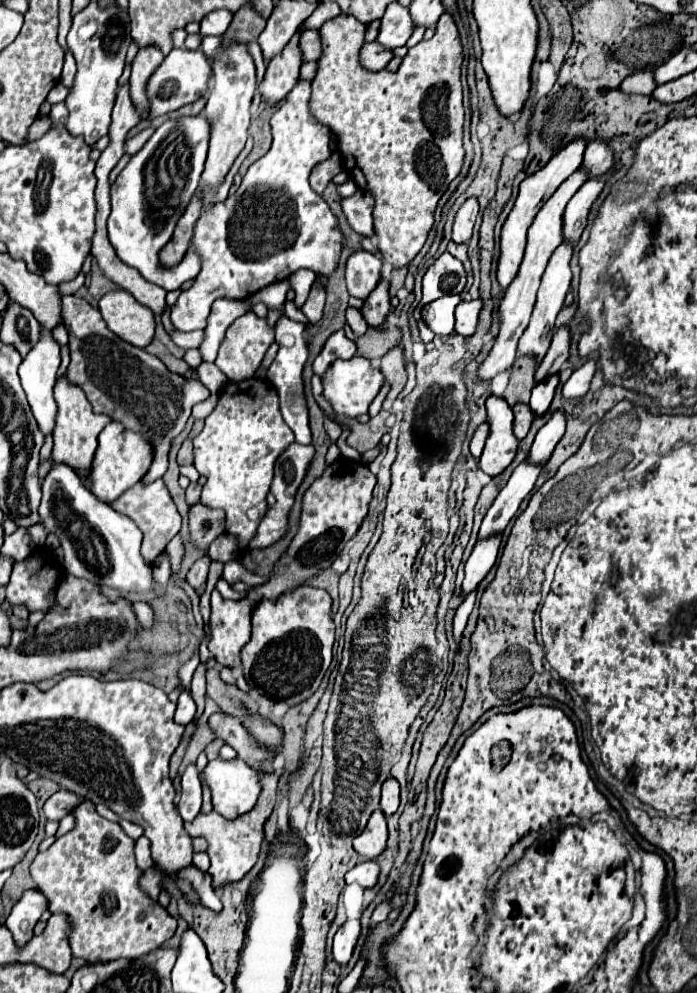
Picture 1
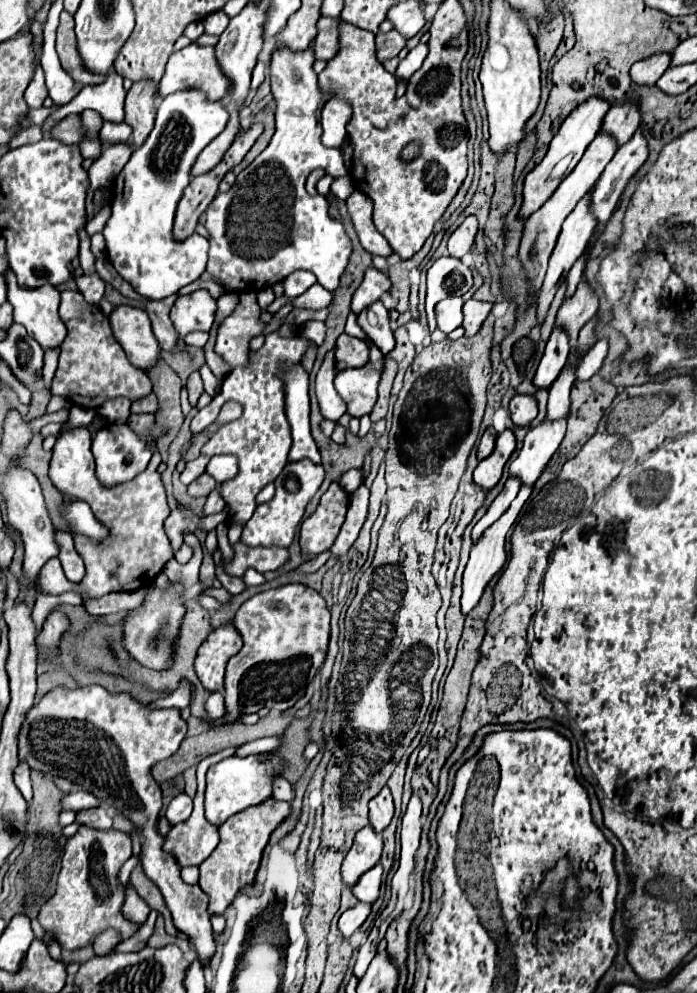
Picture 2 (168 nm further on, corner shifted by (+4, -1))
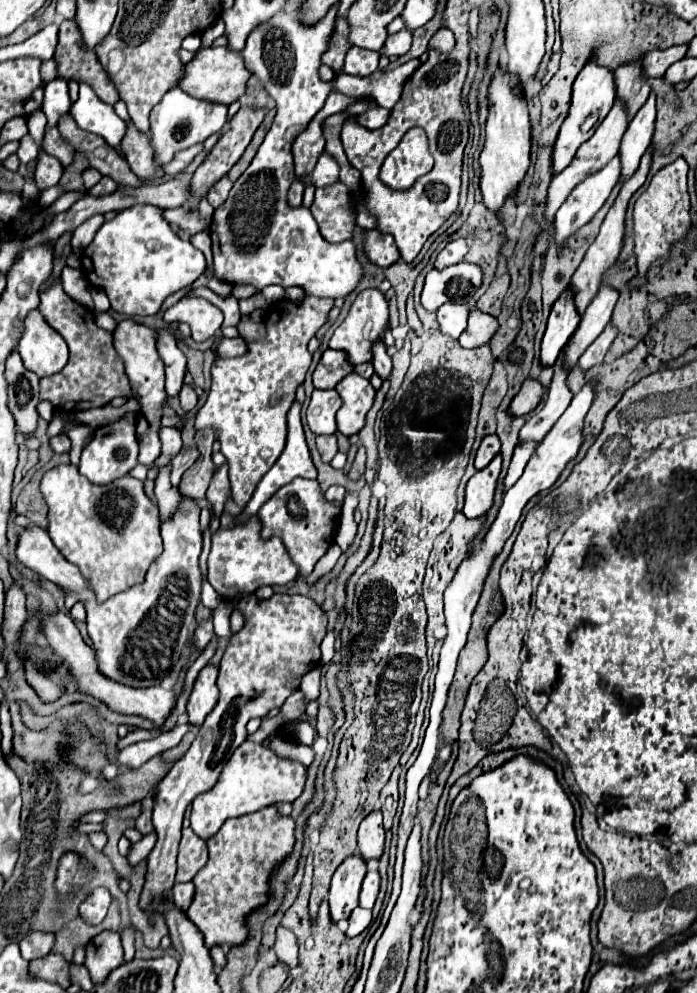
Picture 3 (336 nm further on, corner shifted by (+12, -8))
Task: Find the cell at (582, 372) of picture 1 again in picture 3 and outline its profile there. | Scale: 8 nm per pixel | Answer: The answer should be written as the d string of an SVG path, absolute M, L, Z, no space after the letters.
M608 324L608 326L604 328L604 332L602 332L602 334L588 346L588 350L580 356L578 364L580 364L582 372L586 372L586 370L590 370L592 366L598 366L598 364L604 362L604 356L606 356L606 352L608 352L610 344L614 342L614 338L616 338L616 328L614 328L612 324Z

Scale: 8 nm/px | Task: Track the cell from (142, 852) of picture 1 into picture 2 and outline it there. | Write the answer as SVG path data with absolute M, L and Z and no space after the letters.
M130 857L130 859L124 863L124 867L122 867L120 875L118 875L120 885L122 885L124 889L126 889L126 885L128 885L128 877L130 877L130 873L132 873L132 869L136 867L136 863L138 863L138 857Z

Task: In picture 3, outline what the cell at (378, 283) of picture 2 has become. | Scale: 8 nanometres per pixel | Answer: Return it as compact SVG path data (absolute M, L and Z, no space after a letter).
M376 288L362 290L362 292L356 296L356 300L354 300L354 304L352 304L348 316L344 318L344 322L334 330L332 340L330 340L330 348L334 348L334 350L344 350L344 352L348 354L348 360L350 360L352 364L370 362L370 360L372 360L370 348L372 348L372 344L374 344L378 338L382 338L382 332L384 332L386 326L388 326L388 302L386 302L384 294L382 294L380 290L376 290Z

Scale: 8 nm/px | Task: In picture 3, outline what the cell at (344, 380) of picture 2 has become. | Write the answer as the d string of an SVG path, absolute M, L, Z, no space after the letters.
M352 372L338 382L336 392L342 398L342 408L338 410L338 416L336 416L338 430L344 436L358 434L360 428L364 426L364 418L366 418L368 410L372 408L376 390L372 388L372 384L366 378Z

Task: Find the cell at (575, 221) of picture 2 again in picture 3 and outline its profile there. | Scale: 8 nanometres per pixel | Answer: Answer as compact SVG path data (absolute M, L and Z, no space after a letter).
M616 156L604 170L592 174L592 178L586 178L584 182L580 182L580 186L576 186L576 190L572 190L568 202L564 202L564 206L560 206L556 214L554 244L564 246L574 232L578 232L596 216L596 212L602 208L612 188L616 186L618 178L620 162Z

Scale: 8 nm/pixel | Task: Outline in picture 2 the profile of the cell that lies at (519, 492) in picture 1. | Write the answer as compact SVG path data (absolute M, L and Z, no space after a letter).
M566 417L558 421L542 421L528 429L518 457L510 463L510 475L532 485L544 471L550 457L558 451L566 433Z

